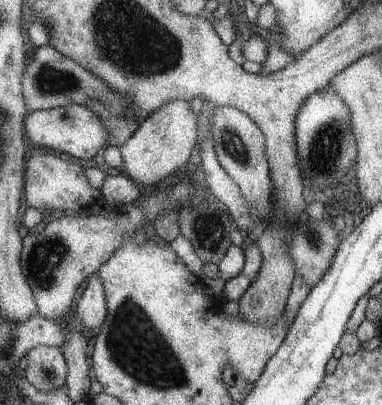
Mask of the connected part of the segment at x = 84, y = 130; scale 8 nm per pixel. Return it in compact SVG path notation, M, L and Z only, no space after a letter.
M73 103L52 109L29 110L24 118L24 135L35 146L71 154L79 160L87 160L95 153L103 151L104 142L108 141L109 136L97 115L94 115L84 104Z

